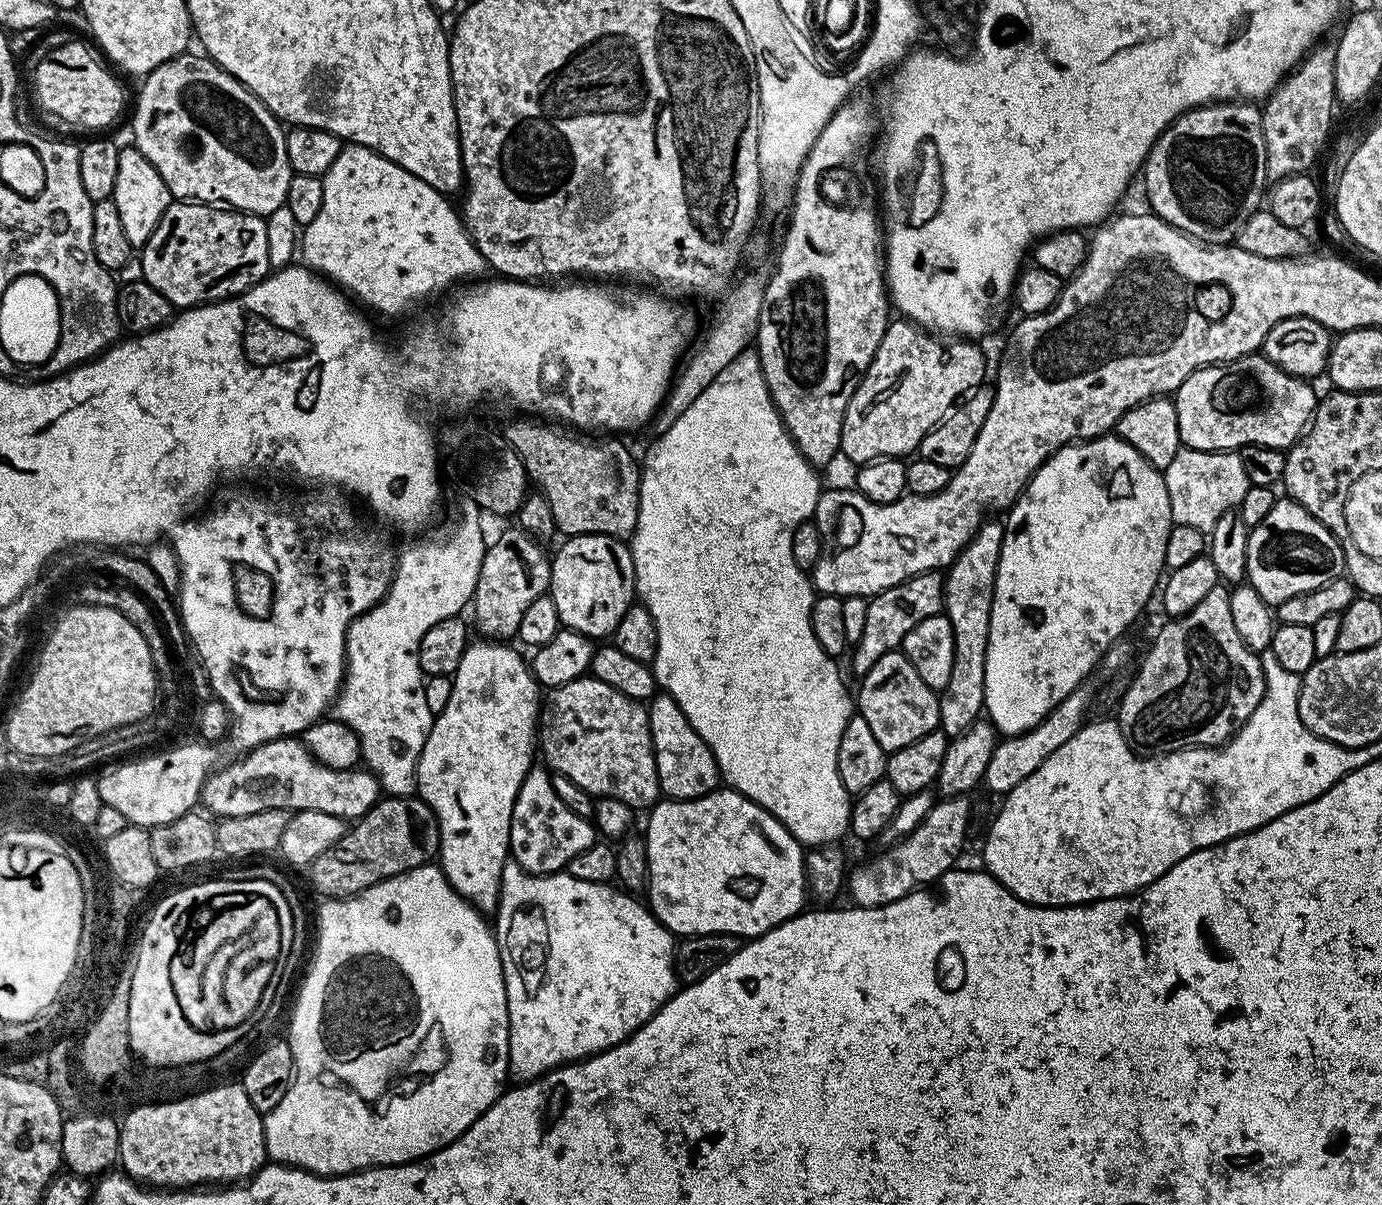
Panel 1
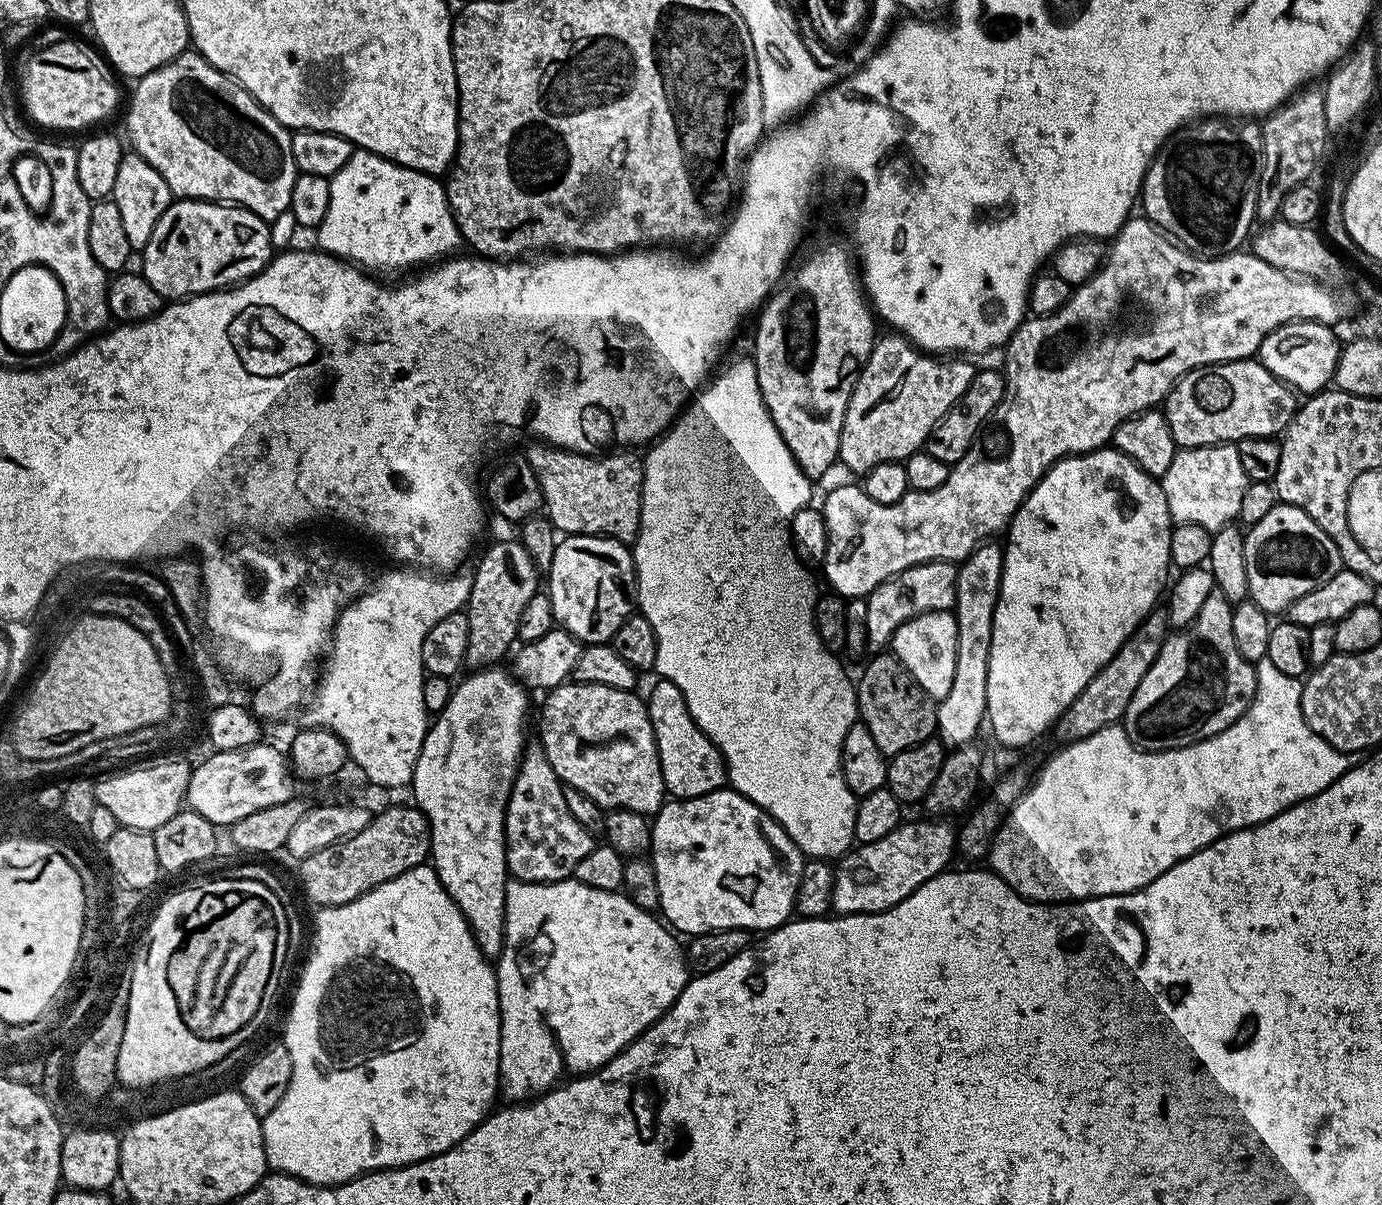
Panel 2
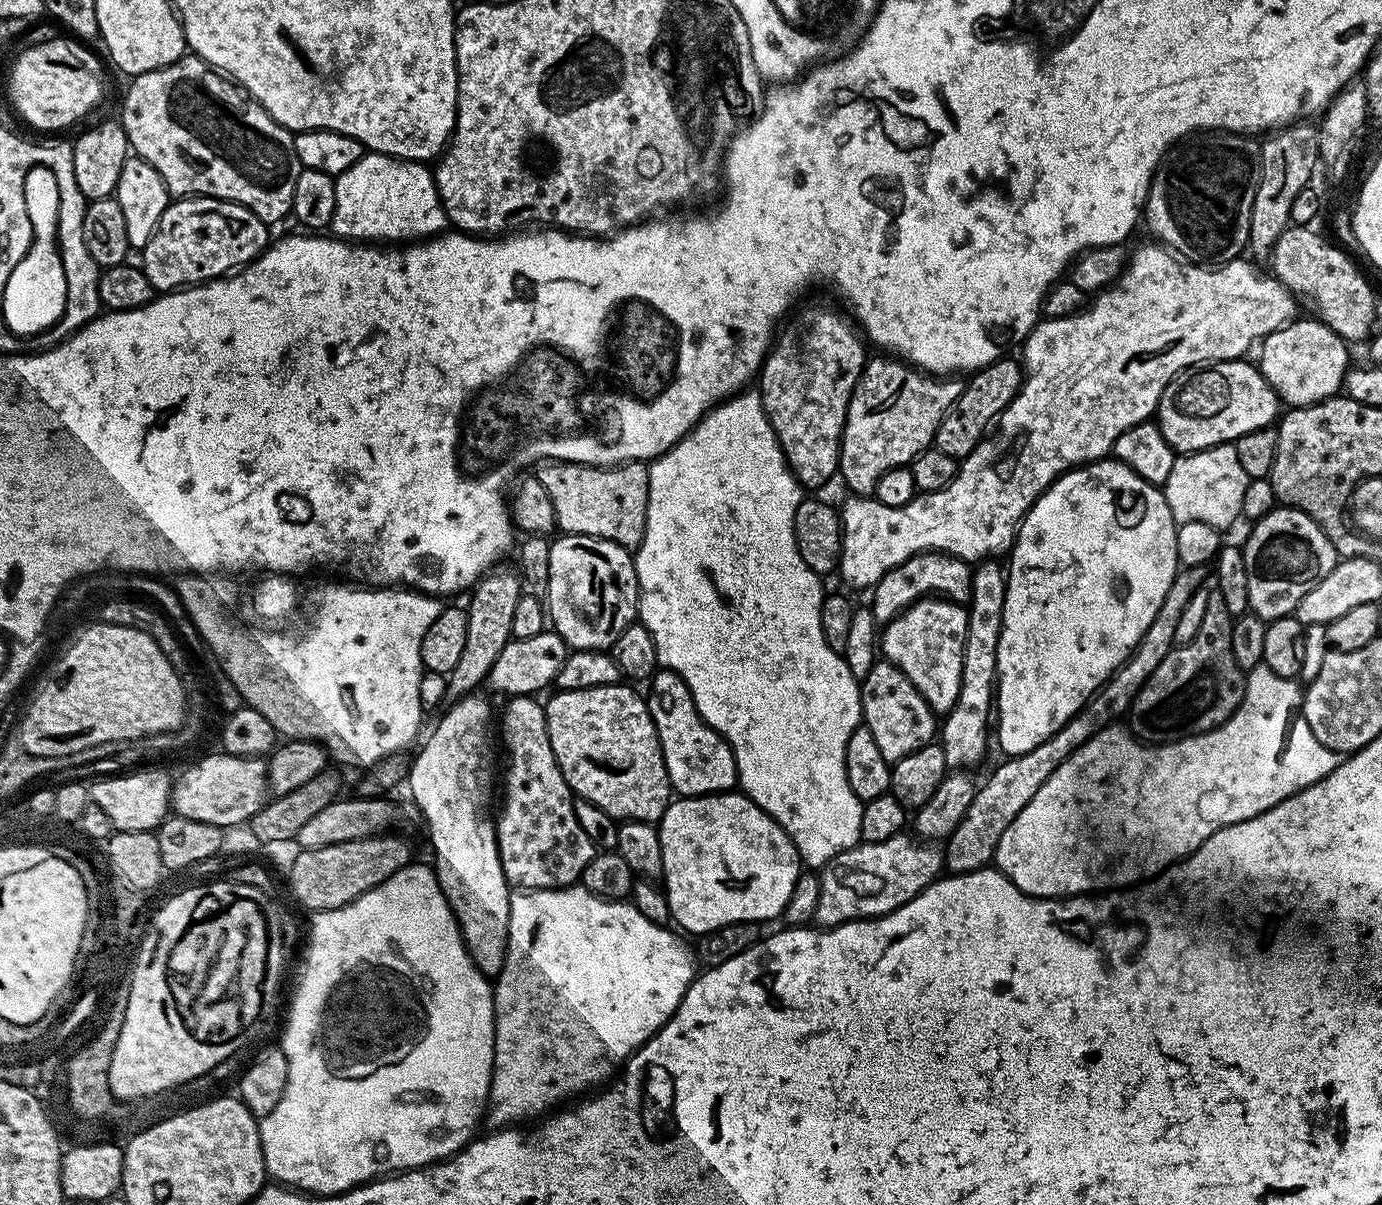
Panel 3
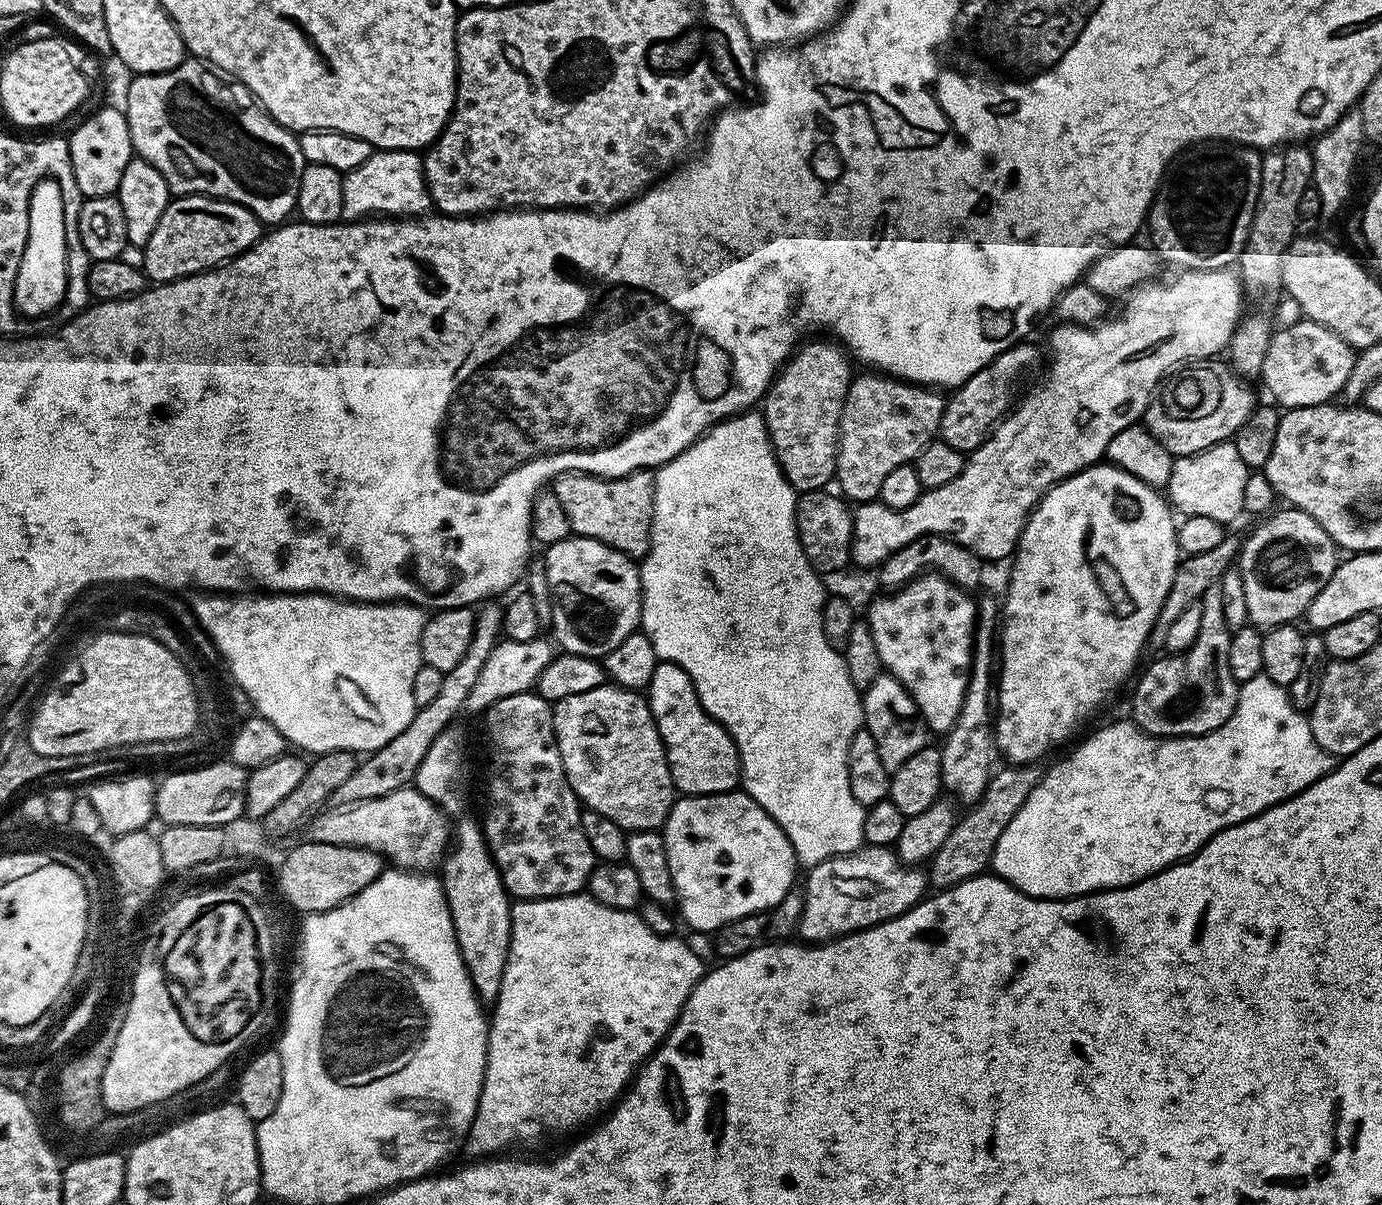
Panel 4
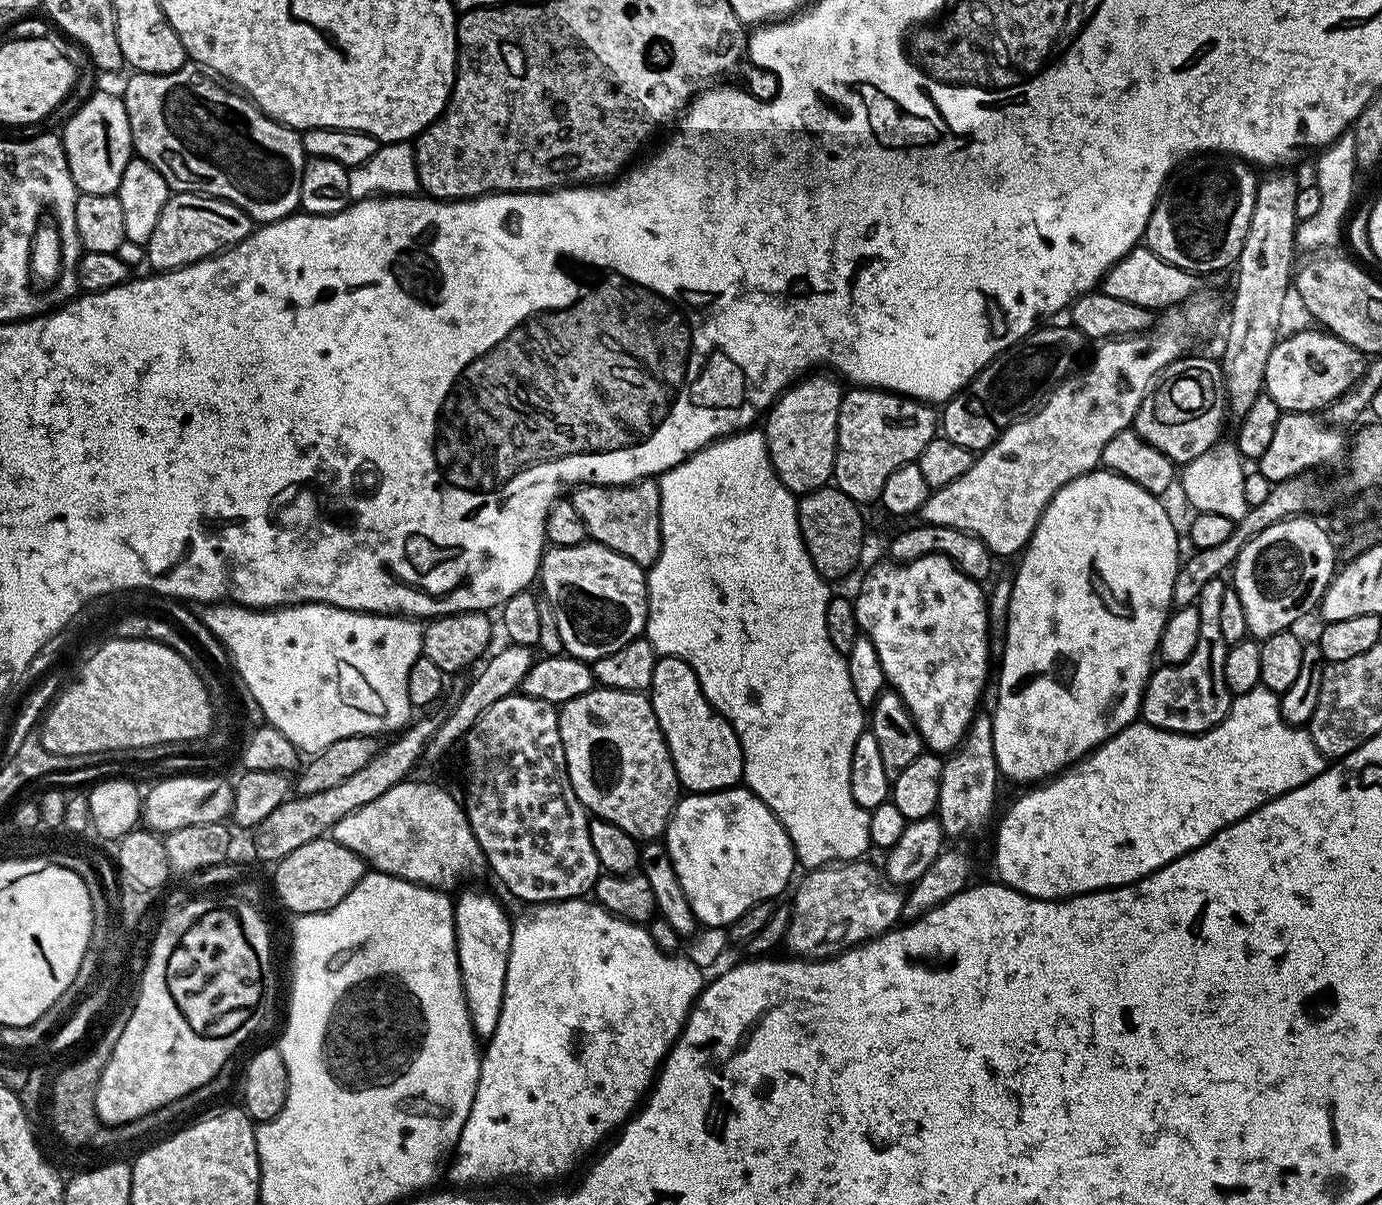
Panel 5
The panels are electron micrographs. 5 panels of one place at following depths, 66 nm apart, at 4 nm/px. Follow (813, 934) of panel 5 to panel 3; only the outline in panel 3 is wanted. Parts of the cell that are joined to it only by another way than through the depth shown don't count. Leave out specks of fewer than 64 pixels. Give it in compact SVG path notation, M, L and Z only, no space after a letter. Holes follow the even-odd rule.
M901 834L894 838L886 838L886 842L873 844L861 842L855 848L838 854L831 862L819 869L820 893L815 923L821 929L837 928L839 924L845 924L851 920L870 920L874 916L885 916L898 910L898 906L913 900L922 889L935 884L941 873L945 871L943 851L935 843L921 842L909 836Z

